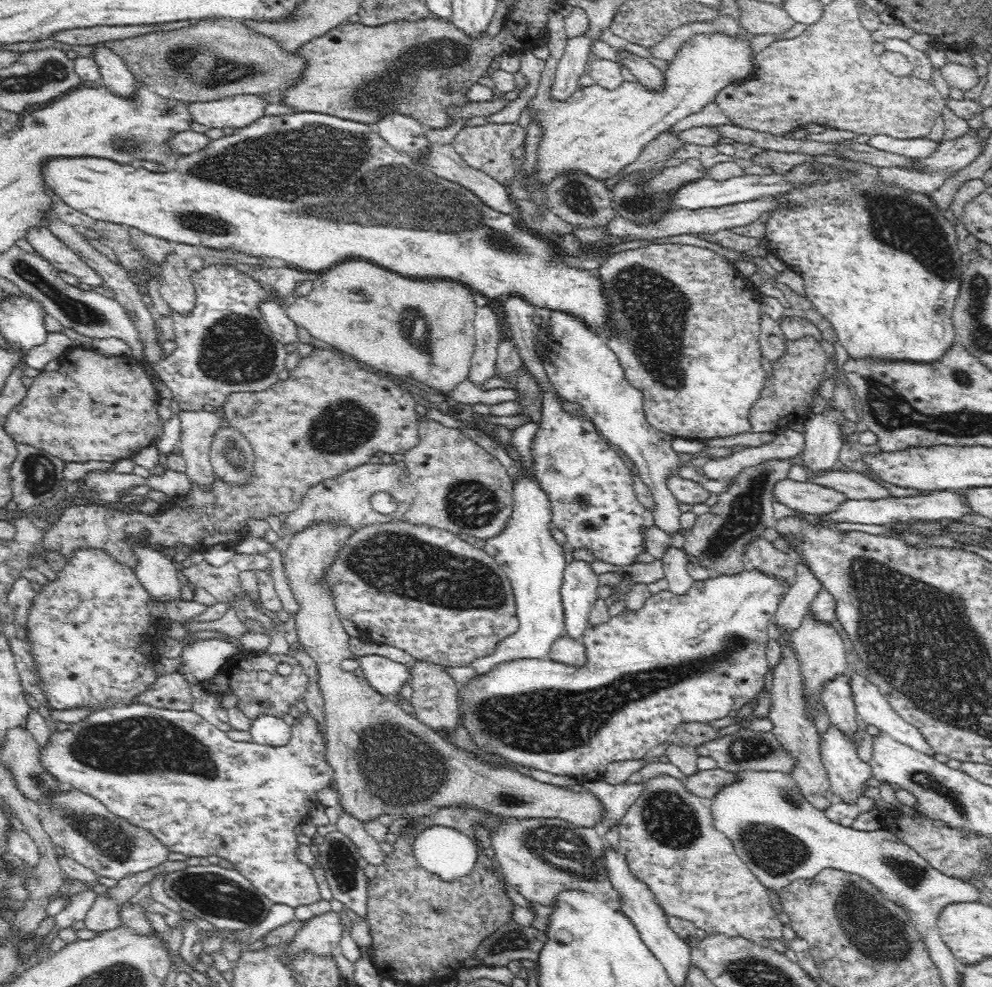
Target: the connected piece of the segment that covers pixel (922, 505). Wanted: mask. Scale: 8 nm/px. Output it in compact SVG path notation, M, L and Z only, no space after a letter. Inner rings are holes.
M934 491L929 494L920 496L912 496L908 498L886 498L879 500L852 500L848 499L830 515L824 515L822 522L824 527L834 528L833 523L854 523L854 524L867 524L867 525L888 525L889 523L921 522L935 522L937 519L944 519L944 521L960 522L962 523L963 516L970 516L973 513L967 500L960 494L948 491Z

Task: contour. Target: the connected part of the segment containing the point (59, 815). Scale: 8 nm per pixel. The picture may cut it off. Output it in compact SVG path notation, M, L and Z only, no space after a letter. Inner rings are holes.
M64 789L37 802L42 827L50 835L52 843L64 848L66 857L92 869L101 878L120 880L129 874L144 872L168 860L170 849L160 845L146 829L124 821L122 817L104 809L100 801L76 789Z

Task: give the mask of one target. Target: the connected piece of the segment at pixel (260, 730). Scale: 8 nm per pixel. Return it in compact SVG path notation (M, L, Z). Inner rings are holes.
M256 714L252 718L249 732L254 742L266 746L286 746L288 738L292 738L292 726L286 724L281 716Z

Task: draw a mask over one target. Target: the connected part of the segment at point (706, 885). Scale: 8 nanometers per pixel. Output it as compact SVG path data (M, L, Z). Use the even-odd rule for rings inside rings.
M659 775L648 780L643 778L642 782L637 783L642 788L634 804L614 824L619 825L620 830L616 851L626 857L630 871L652 889L667 914L688 920L707 934L725 934L755 943L765 938L782 940L784 918L772 907L766 887L734 853L732 841L728 841L728 837L714 826L709 802L692 794L681 779L672 776Z

